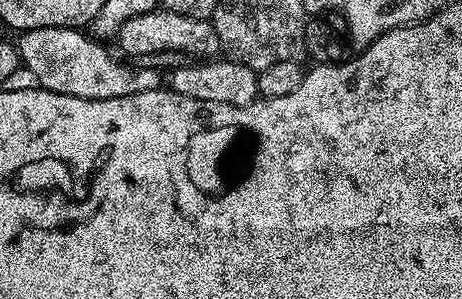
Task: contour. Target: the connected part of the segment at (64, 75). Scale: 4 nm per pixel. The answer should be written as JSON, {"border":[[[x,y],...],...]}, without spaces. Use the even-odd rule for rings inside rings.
{"border":[[[30,28],[16,37],[17,52],[22,65],[35,74],[40,87],[71,94],[77,98],[102,100],[123,98],[140,92],[155,92],[162,87],[157,68],[136,68],[136,63],[116,60],[100,39],[76,28]]]}

